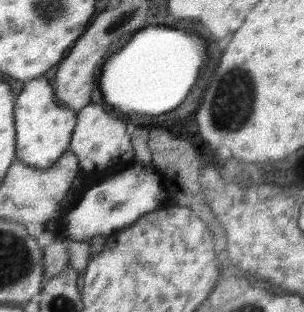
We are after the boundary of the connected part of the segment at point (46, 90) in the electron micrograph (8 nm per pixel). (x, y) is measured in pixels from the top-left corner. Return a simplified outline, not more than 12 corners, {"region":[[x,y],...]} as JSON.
{"region":[[44,76],[16,100],[17,158],[46,169],[67,150],[77,114]]}

